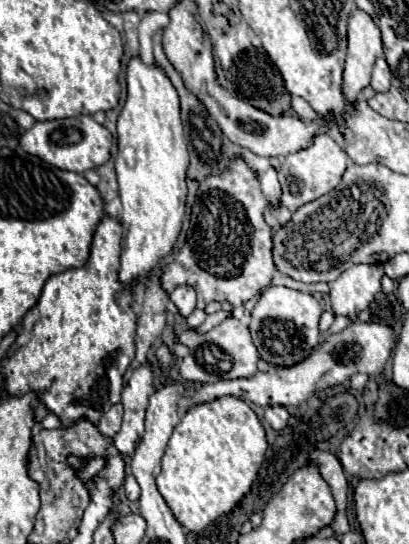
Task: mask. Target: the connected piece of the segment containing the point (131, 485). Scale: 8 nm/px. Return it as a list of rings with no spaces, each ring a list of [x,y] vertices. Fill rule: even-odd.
[[[127,476],[127,478],[125,478],[123,494],[125,494],[125,498],[129,498],[129,500],[139,500],[141,490],[139,490],[139,484],[137,484],[137,480],[135,480],[133,476]]]

